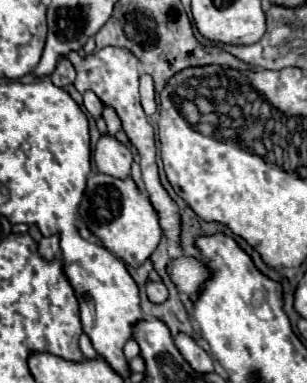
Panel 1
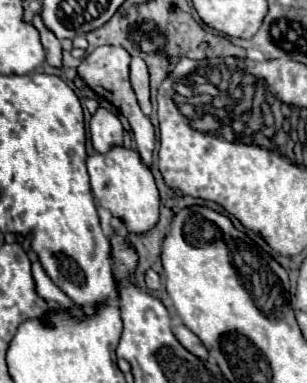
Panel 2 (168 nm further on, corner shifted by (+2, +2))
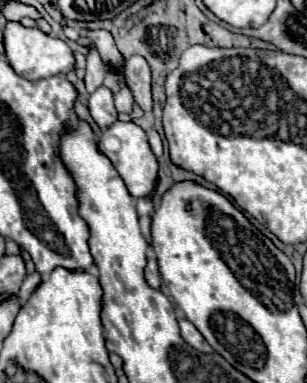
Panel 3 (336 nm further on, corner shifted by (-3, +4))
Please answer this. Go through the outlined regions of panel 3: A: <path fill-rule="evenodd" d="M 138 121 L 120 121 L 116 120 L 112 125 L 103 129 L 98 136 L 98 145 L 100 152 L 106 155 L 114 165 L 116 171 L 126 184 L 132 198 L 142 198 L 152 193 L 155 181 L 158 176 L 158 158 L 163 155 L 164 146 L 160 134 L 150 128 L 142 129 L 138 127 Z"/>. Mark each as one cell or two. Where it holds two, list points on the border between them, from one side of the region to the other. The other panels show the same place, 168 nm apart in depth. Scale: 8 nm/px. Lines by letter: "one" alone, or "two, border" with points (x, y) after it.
A: two, border (147, 131), (147, 141), (157, 158)

